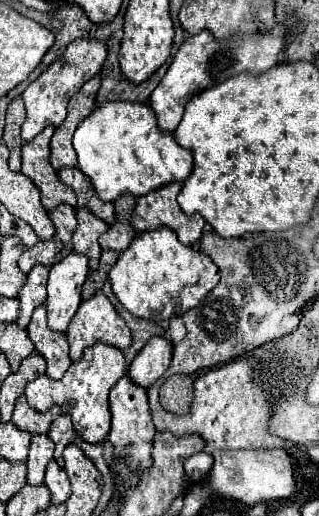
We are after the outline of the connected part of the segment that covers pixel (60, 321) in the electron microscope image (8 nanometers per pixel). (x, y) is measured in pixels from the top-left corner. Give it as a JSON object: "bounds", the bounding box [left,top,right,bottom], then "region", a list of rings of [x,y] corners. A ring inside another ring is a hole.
{"bounds":[47,255,89,333],"region":[[[67,255],[67,259],[55,263],[49,269],[47,283],[47,325],[53,331],[65,333],[79,303],[81,287],[87,279],[89,267],[83,255]]]}

